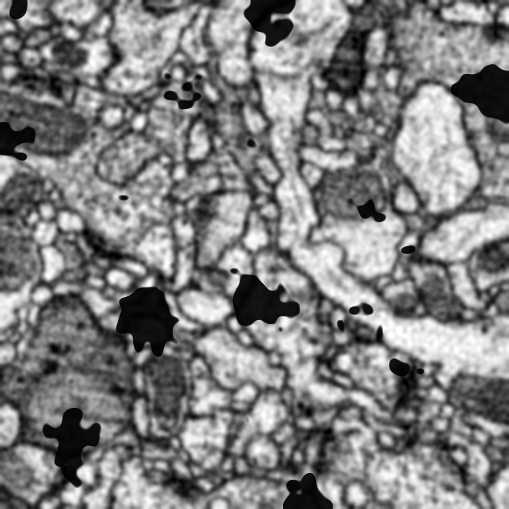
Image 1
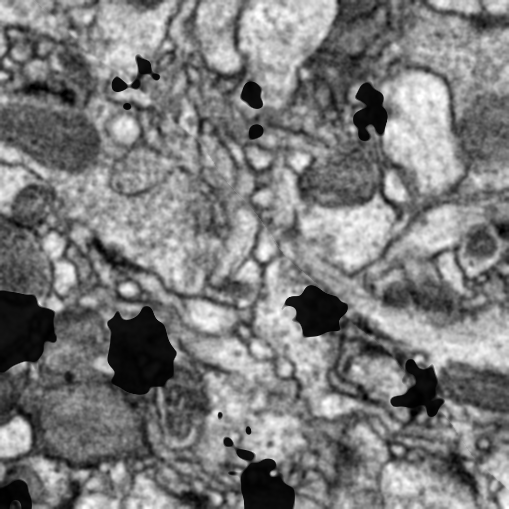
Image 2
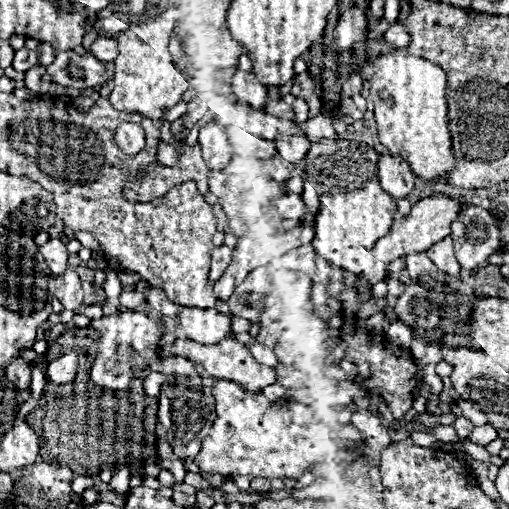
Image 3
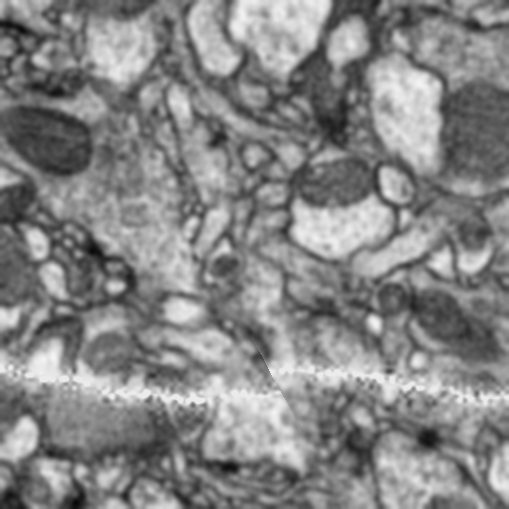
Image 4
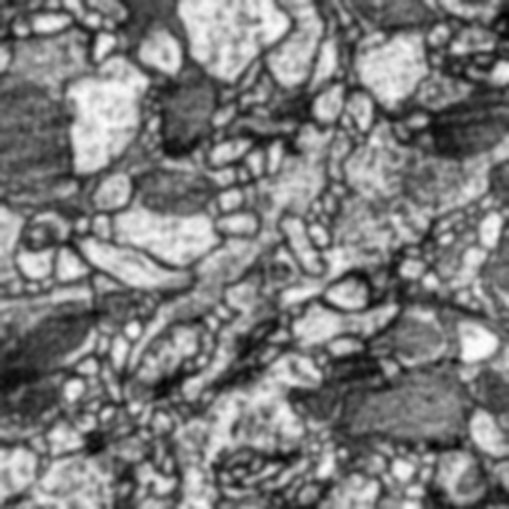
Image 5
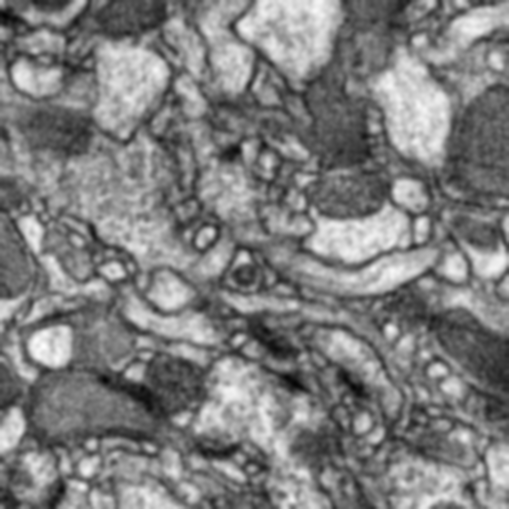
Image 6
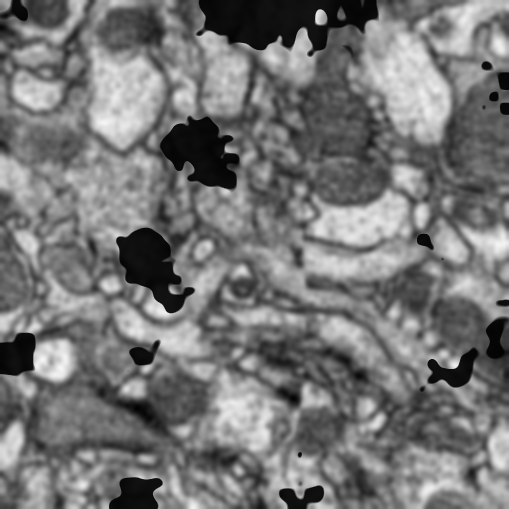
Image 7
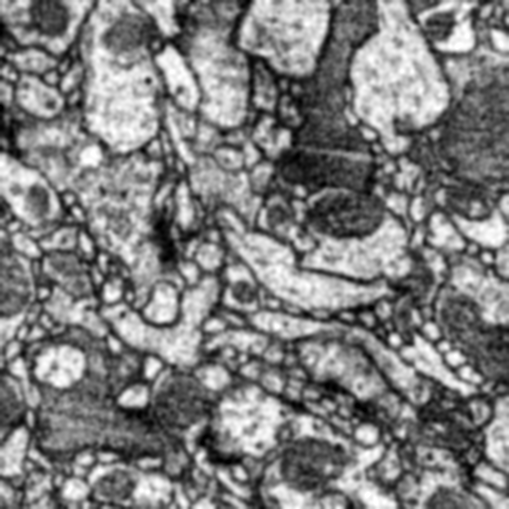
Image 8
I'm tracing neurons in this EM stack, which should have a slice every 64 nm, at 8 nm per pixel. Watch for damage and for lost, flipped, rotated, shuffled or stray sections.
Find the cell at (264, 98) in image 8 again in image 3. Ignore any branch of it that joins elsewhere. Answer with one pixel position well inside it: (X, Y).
(247, 87)

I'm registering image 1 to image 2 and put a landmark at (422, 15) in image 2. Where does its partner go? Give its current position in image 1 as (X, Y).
(433, 26)

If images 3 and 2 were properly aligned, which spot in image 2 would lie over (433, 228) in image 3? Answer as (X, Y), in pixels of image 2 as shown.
(437, 238)

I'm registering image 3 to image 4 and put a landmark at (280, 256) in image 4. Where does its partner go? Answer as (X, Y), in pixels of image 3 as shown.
(305, 267)

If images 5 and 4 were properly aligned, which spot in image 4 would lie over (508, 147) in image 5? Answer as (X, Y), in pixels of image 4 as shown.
(15, 161)

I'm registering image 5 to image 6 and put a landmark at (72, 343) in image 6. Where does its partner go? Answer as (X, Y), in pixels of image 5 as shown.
(452, 339)

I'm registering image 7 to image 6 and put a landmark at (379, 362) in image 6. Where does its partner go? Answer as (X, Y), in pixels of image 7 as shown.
(381, 349)

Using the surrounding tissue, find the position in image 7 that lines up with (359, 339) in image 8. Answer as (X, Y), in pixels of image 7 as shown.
(361, 307)

